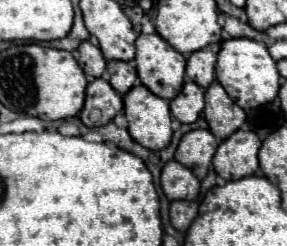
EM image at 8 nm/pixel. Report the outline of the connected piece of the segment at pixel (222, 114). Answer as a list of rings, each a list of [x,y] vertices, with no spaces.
[[[214,82],[206,90],[204,118],[210,126],[210,132],[216,138],[226,140],[228,136],[232,136],[232,132],[236,132],[244,124],[246,112],[236,102],[230,100],[226,90],[218,82]]]

